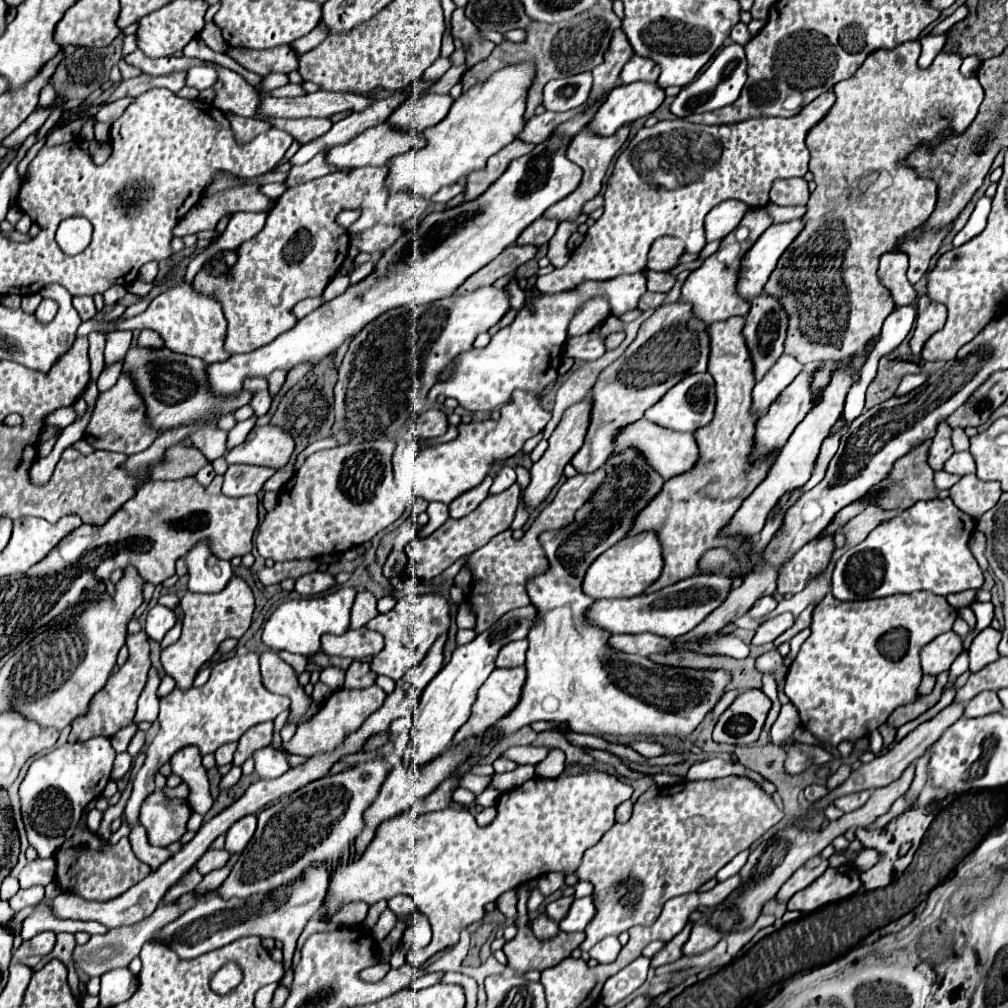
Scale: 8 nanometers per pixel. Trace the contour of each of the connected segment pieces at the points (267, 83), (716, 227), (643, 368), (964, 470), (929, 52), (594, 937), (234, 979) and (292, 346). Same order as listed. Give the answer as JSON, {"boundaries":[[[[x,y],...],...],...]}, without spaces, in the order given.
{"boundaries":[[[[271,72],[268,75],[280,75],[282,78],[266,76],[266,78],[264,78],[264,82],[262,82],[262,90],[264,90],[264,92],[270,92],[270,90],[274,90],[274,88],[280,88],[280,86],[286,86],[286,84],[288,84],[288,78],[284,78],[288,77],[286,74]]],[[[728,200],[728,202],[722,202],[716,208],[712,208],[710,214],[706,216],[706,241],[720,240],[728,232],[732,232],[744,218],[746,210],[748,210],[748,206],[738,200]]],[[[676,302],[676,304],[660,306],[640,326],[640,332],[638,332],[636,340],[628,346],[628,350],[624,352],[624,356],[618,358],[612,366],[608,366],[598,376],[596,384],[590,388],[590,394],[592,394],[592,422],[590,422],[590,428],[588,428],[588,434],[586,434],[586,440],[584,440],[584,446],[572,458],[572,466],[580,474],[596,472],[608,460],[608,456],[614,452],[614,438],[616,438],[616,434],[622,428],[626,428],[628,424],[638,422],[644,416],[644,412],[650,406],[654,406],[674,384],[678,384],[680,380],[684,380],[684,376],[706,372],[706,368],[708,368],[708,350],[710,350],[708,324],[702,322],[702,326],[700,326],[698,316],[694,316],[694,312],[692,312],[692,304]]],[[[968,450],[964,452],[954,452],[950,456],[950,460],[946,462],[944,470],[950,472],[950,474],[958,474],[958,476],[966,476],[966,474],[972,474],[974,472],[974,460],[972,460],[972,454]]],[[[930,34],[930,36],[924,36],[920,40],[920,44],[922,44],[922,54],[920,54],[920,60],[918,60],[920,68],[928,68],[932,64],[932,60],[936,58],[936,54],[944,48],[946,38],[948,38],[948,34],[940,34],[940,36]]],[[[726,776],[718,780],[684,780],[674,786],[650,786],[634,804],[630,820],[624,824],[616,822],[602,836],[600,844],[584,852],[578,868],[578,878],[588,880],[594,886],[592,898],[596,904],[596,916],[584,930],[586,940],[578,948],[586,952],[604,936],[618,936],[636,924],[654,924],[666,900],[698,890],[704,882],[714,878],[716,872],[726,866],[738,852],[750,848],[754,840],[758,840],[768,828],[780,822],[782,816],[784,812],[778,810],[770,794],[760,790],[760,786],[748,778]]],[[[228,962],[224,968],[220,968],[220,972],[216,972],[216,974],[212,976],[210,988],[212,988],[216,994],[228,994],[228,992],[232,992],[240,982],[242,982],[240,966]]],[[[596,102],[581,115],[560,124],[548,140],[536,144],[530,154],[514,160],[480,198],[460,204],[452,210],[432,212],[426,216],[420,222],[418,232],[410,238],[410,246],[408,234],[396,240],[376,262],[376,270],[368,278],[350,286],[332,302],[324,302],[312,314],[302,318],[292,330],[280,334],[272,344],[248,354],[234,354],[226,362],[210,364],[208,380],[212,390],[228,396],[242,390],[242,382],[250,376],[266,378],[276,368],[290,370],[304,360],[316,364],[334,352],[348,336],[358,334],[380,314],[406,304],[430,304],[454,294],[468,276],[494,260],[508,244],[514,244],[520,232],[536,218],[540,218],[546,208],[560,202],[578,188],[582,170],[564,156],[564,148],[592,120],[603,102]]]]}

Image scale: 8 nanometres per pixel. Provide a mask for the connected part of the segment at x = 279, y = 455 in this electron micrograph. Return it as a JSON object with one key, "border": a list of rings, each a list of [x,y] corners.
{"border":[[[262,426],[252,428],[248,438],[230,450],[224,458],[228,464],[254,464],[256,466],[268,466],[274,470],[280,470],[288,464],[290,456],[294,452],[294,440],[276,426]]]}

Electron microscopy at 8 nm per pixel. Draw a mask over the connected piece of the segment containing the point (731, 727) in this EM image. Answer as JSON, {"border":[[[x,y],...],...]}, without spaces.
{"border":[[[762,690],[742,692],[718,718],[712,738],[724,744],[752,744],[758,740],[772,702]]]}

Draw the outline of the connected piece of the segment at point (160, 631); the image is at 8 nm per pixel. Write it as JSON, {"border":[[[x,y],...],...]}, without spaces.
{"border":[[[156,604],[154,608],[148,610],[148,616],[146,616],[146,634],[150,640],[156,640],[160,642],[168,630],[172,630],[172,626],[176,624],[176,614],[160,604]]]}

